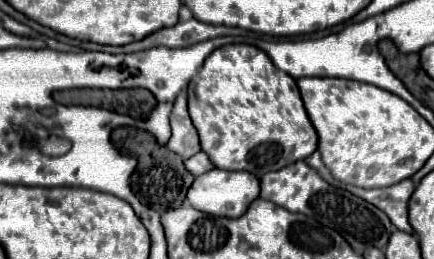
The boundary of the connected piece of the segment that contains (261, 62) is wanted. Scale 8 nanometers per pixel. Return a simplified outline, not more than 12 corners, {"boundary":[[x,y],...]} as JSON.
{"boundary":[[254,45],[214,49],[188,113],[216,169],[310,157],[296,81]]}

